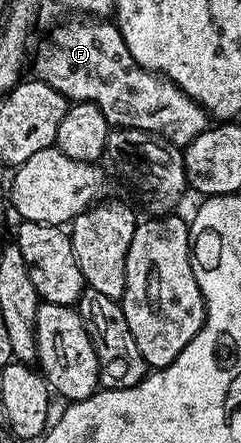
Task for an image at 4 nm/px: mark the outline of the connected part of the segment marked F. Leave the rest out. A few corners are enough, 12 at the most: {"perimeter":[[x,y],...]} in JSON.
{"perimeter":[[83,16],[34,51],[34,77],[108,127],[177,147],[207,109],[139,66],[111,20]]}

